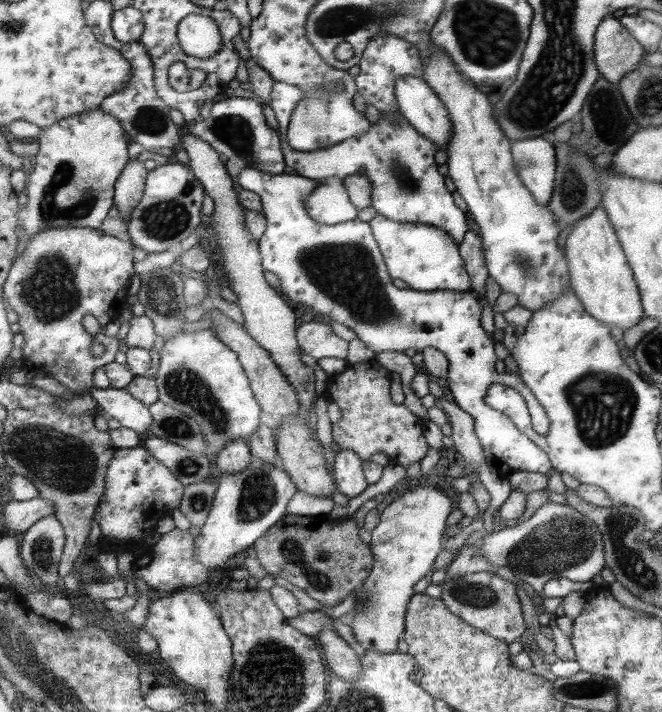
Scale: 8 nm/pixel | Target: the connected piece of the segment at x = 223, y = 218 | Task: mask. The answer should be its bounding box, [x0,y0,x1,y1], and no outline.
[181,134,335,498]

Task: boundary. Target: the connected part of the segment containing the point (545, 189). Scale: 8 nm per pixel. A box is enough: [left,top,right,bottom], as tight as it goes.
[511,138,557,208]

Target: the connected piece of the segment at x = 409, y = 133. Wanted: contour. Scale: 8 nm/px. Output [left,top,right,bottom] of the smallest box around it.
[271,80,469,244]

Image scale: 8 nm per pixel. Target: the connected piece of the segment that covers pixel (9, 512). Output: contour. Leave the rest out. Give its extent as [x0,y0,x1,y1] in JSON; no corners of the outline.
[5,496,57,534]

